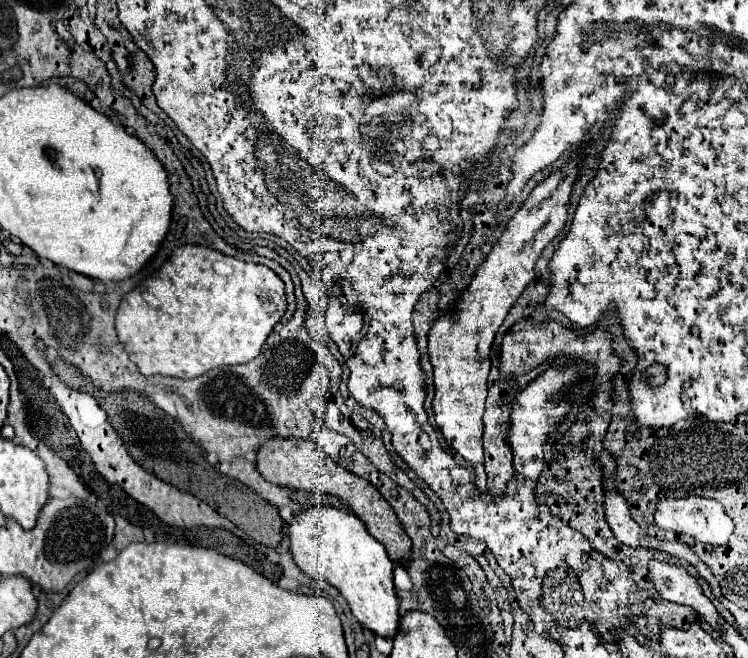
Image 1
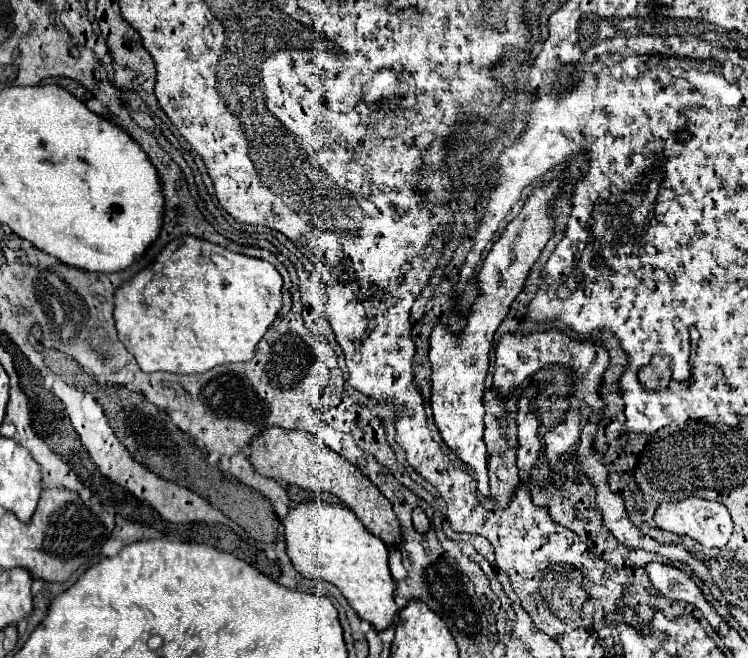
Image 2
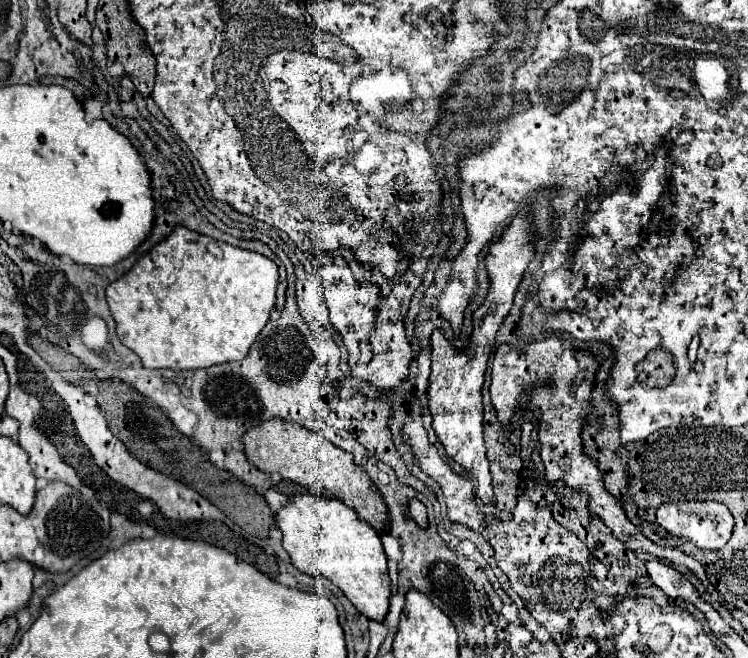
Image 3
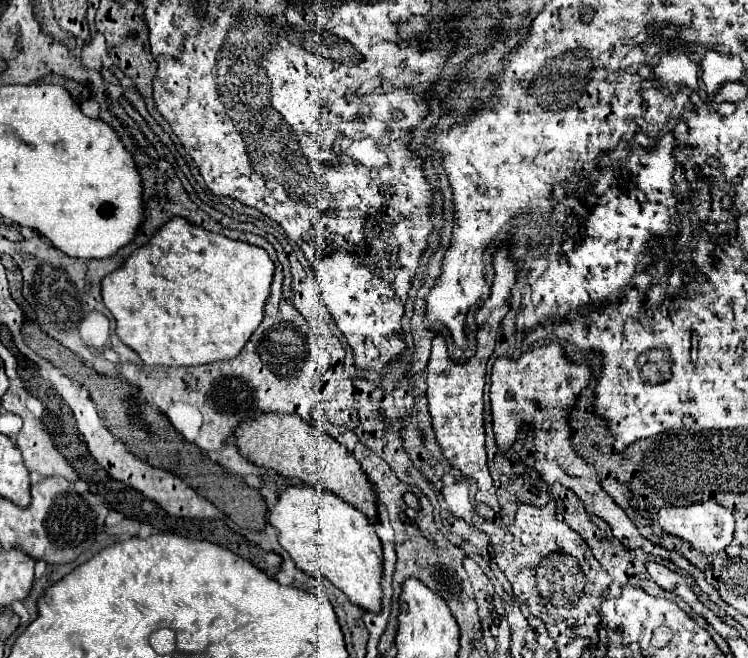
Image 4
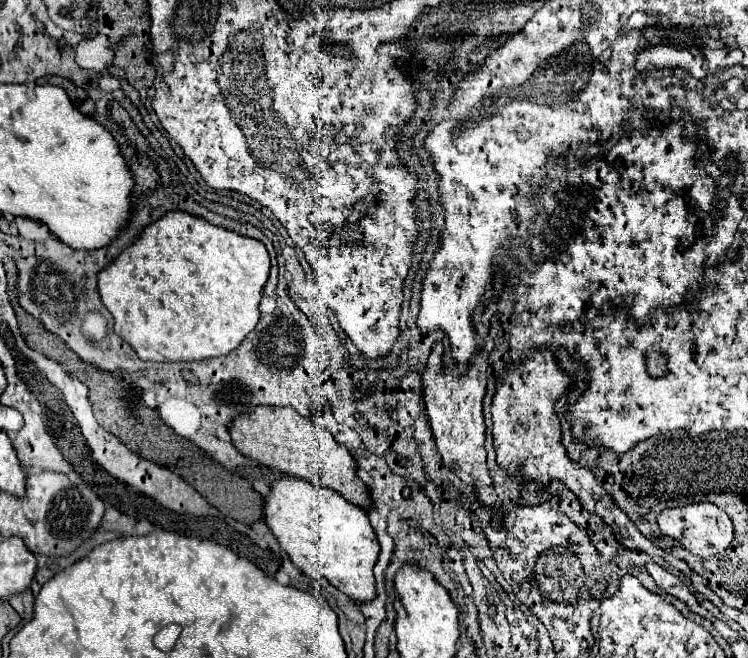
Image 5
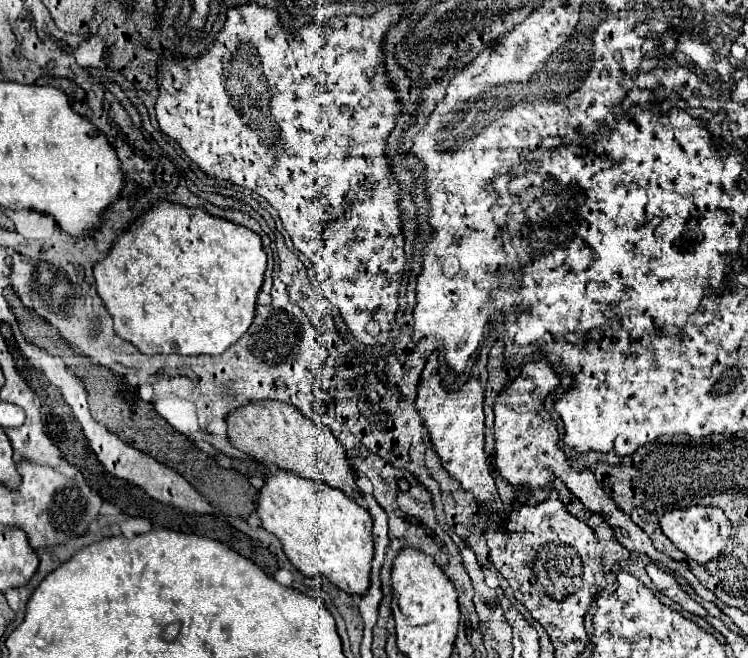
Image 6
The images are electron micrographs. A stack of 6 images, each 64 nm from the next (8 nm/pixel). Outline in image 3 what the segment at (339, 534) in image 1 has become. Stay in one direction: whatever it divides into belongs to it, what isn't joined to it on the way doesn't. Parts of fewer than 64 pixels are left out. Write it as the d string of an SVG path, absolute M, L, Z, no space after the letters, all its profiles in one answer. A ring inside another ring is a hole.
M310 494L294 496L290 504L286 504L274 518L276 518L276 526L284 534L282 546L288 552L292 564L300 572L310 576L320 576L336 584L362 616L376 622L386 618L390 610L390 576L386 568L386 554L382 548L382 540L378 532L370 528L370 524L364 524L352 508L348 508L344 502L336 498L316 498Z

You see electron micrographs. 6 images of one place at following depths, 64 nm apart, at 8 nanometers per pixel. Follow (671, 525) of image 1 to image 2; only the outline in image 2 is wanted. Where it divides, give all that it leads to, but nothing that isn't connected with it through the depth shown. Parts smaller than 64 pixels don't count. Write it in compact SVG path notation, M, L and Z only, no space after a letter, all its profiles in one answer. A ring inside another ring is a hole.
M688 498L688 500L680 500L680 502L662 502L656 510L654 520L656 520L658 528L676 532L680 536L690 536L704 546L724 548L732 534L732 518L730 518L728 510L720 502L710 502L710 500L702 500L702 498Z

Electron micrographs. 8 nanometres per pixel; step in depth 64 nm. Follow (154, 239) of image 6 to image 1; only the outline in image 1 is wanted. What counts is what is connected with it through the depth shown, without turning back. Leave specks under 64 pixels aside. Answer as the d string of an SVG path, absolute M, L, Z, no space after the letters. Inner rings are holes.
M186 244L172 252L158 274L146 278L136 290L124 296L116 314L116 332L142 376L160 374L190 380L216 366L246 364L254 360L284 312L284 282L270 268L248 264L204 246Z

